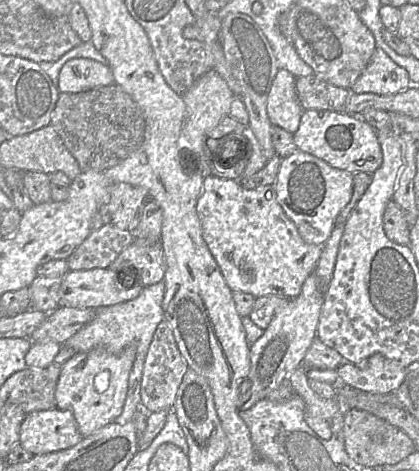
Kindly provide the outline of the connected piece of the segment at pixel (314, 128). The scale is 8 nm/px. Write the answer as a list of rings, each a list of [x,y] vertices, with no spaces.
[[[304,110],[299,127],[293,133],[299,151],[309,153],[332,167],[351,173],[373,174],[382,164],[382,151],[376,129],[359,115],[325,110]]]

